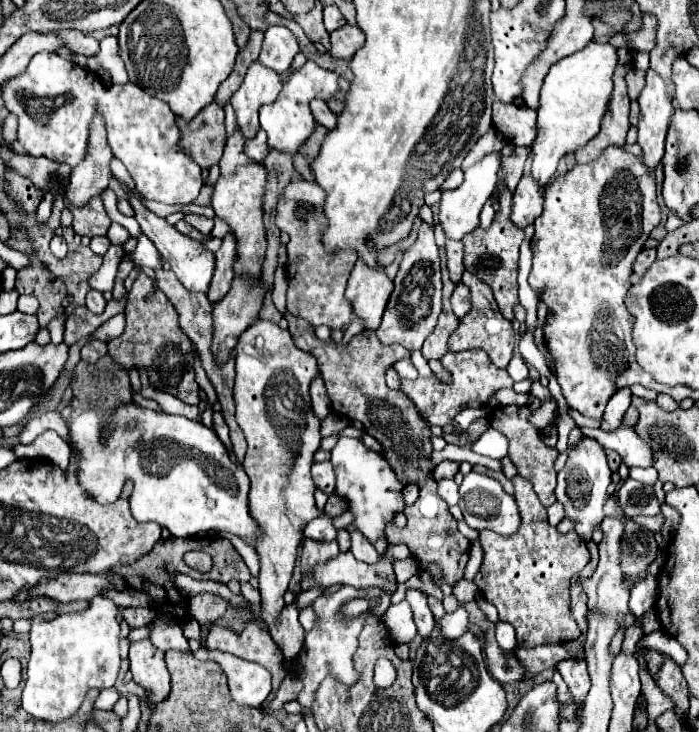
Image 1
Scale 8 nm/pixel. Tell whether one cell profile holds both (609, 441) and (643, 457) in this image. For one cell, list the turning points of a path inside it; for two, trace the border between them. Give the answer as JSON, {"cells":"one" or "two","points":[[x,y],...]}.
{"cells":"one","points":[[626,445]]}

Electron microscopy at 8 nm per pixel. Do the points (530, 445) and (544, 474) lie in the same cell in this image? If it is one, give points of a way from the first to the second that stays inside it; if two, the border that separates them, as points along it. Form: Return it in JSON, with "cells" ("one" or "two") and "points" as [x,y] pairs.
{"cells":"one","points":[[532,463]]}

